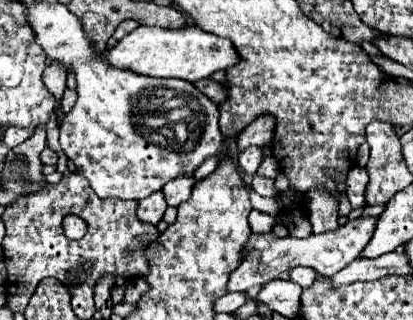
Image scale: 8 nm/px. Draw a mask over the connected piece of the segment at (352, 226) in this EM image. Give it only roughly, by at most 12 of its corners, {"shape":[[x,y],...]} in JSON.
{"shape":[[376,217],[306,239],[250,235],[230,291],[296,265],[332,277],[360,257]]}

